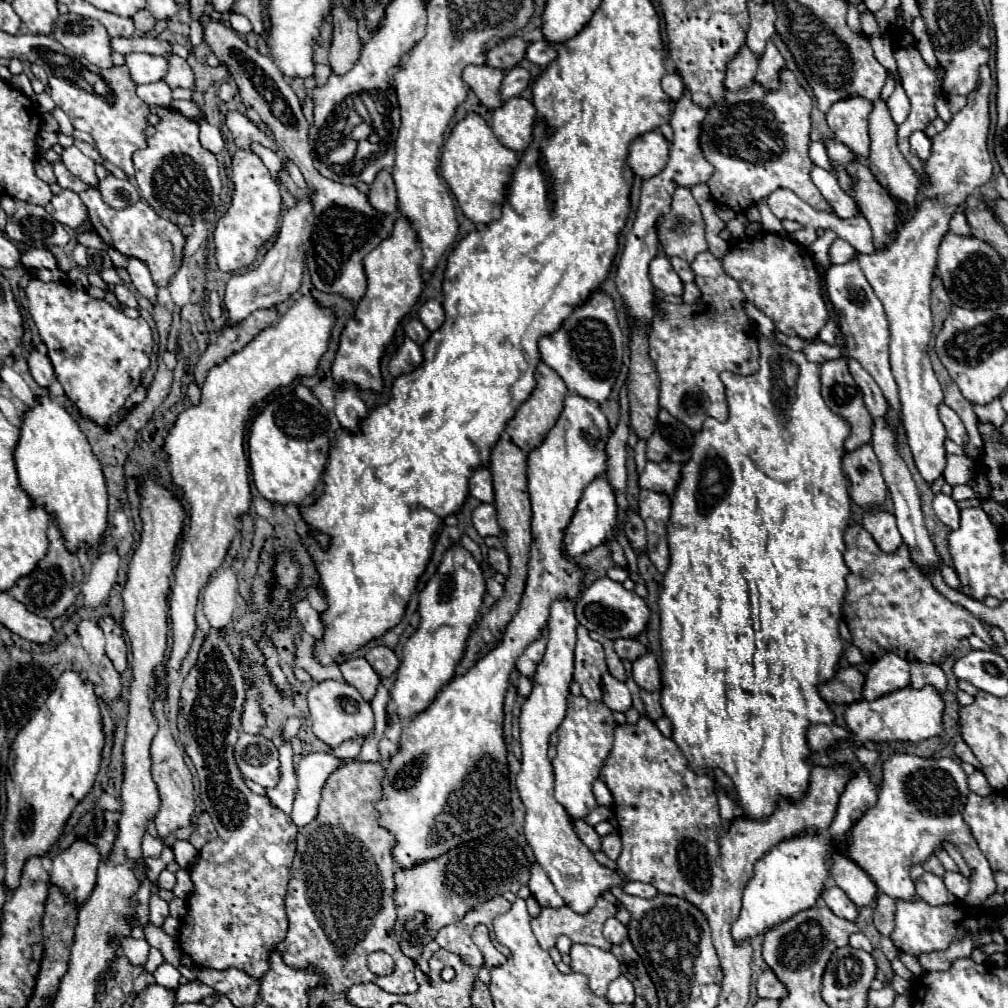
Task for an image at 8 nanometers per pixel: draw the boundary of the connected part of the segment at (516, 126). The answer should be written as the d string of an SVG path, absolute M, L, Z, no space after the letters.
M514 97L492 111L492 131L504 147L522 153L532 141L534 117L534 105L522 97Z

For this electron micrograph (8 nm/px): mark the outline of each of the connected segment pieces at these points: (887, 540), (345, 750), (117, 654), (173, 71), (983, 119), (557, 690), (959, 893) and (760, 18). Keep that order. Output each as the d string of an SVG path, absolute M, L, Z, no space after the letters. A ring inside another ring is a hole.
M876 509L864 515L862 527L874 537L874 541L880 545L884 553L892 553L902 543L902 535L896 525L896 517L888 511Z
M356 737L356 739L352 739L352 741L344 741L340 747L332 749L332 753L334 753L336 757L354 759L354 757L360 753L360 747L362 747L362 743L364 743L364 741L366 741L364 737Z
M112 617L102 619L102 629L106 635L106 655L114 663L114 669L118 673L124 673L128 663L126 663L126 643L124 643L122 629L116 625Z
M172 55L172 57L168 57L168 75L164 77L164 81L172 87L172 89L176 89L176 87L186 87L186 89L194 89L194 81L196 81L196 77L194 77L194 71L190 69L190 65L188 65L188 61L186 59L182 59L182 57L178 57L178 55Z
M982 65L978 87L968 95L968 105L958 111L946 129L932 139L932 155L926 161L928 183L920 187L924 199L918 201L918 213L904 225L892 245L872 255L858 255L858 265L882 301L890 321L890 365L900 389L902 423L910 451L914 455L914 463L928 483L938 479L946 467L946 429L938 417L938 407L944 401L944 393L928 357L928 341L932 335L930 283L936 273L938 245L948 233L948 221L954 215L954 209L960 207L966 197L972 195L972 191L988 183L992 177L992 163L986 147L990 127L990 89L990 69L988 65Z
M562 599L554 601L550 607L546 653L542 663L536 669L532 695L522 705L522 715L520 715L522 769L516 777L516 787L526 807L524 835L536 855L536 861L542 865L542 869L554 883L564 903L576 913L588 913L588 909L596 905L598 897L602 897L612 887L622 885L622 879L618 871L608 869L594 859L592 851L576 835L570 815L554 799L554 777L552 777L552 765L546 751L548 751L550 733L554 733L560 727L566 715L566 699L570 693L570 683L574 673L576 627L578 627L578 621L574 617L574 603L562 601ZM578 871L582 873L582 877L576 877Z
M946 873L944 875L944 883L946 889L956 897L956 899L964 899L968 893L968 879L962 873Z
M748 1L748 11L750 11L750 29L748 29L746 45L760 59L760 53L764 53L766 43L774 37L776 13L772 3L756 5L754 1Z

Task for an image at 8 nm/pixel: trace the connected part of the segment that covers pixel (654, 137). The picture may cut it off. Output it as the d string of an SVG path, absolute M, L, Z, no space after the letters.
M658 131L644 133L642 137L632 141L628 165L642 179L654 177L656 173L660 173L664 169L664 165L668 161L668 149L670 149L670 145L662 133L658 133Z

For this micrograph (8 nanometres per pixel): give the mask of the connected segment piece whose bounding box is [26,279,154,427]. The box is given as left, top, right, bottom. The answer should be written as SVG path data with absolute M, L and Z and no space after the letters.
M32 279L26 287L26 297L30 315L48 347L48 357L66 397L82 415L108 427L112 417L124 407L128 395L140 385L142 371L150 365L154 347L150 325L142 317L126 317L104 299L92 299L70 281L44 283Z

